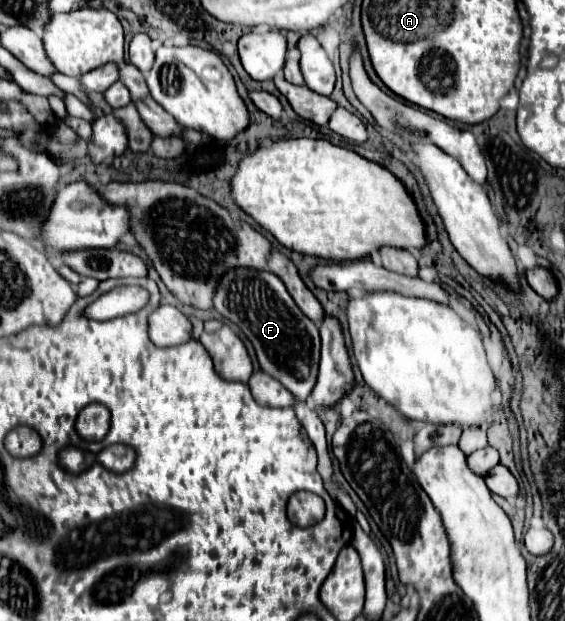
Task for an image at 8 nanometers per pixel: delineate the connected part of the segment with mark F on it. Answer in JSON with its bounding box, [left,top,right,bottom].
[213,269,319,401]

